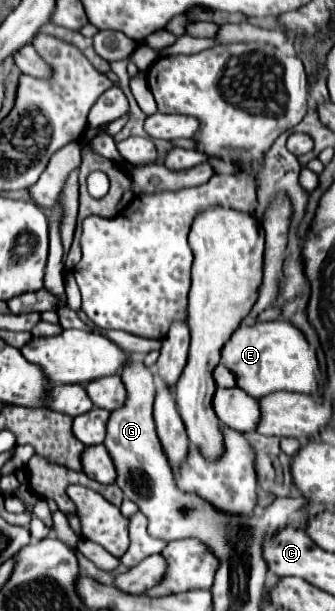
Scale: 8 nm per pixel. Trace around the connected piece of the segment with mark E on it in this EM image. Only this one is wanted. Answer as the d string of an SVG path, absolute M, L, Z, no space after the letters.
M265 321L239 327L221 349L221 359L235 375L235 383L247 395L259 399L273 391L313 393L317 387L317 361L313 349L297 327L287 321Z

